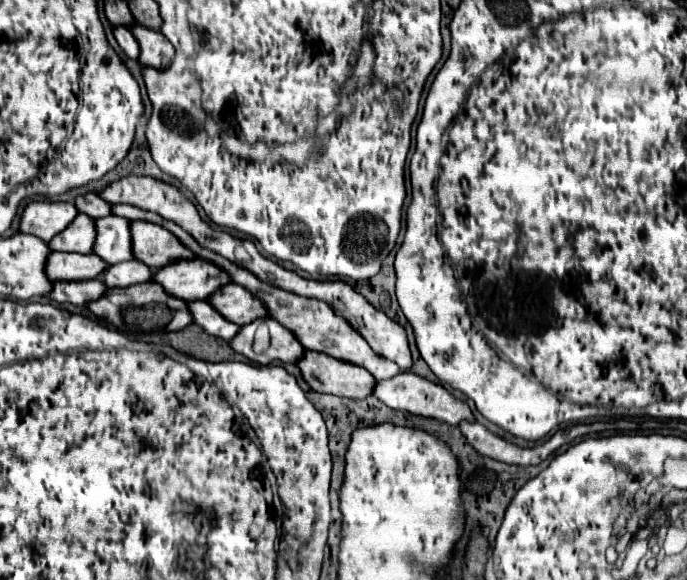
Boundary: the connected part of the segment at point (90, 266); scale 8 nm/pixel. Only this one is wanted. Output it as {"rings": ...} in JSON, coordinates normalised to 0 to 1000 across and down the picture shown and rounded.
{"rings":[[[79,434],[70,445],[70,479],[76,483],[131,483],[146,479],[157,462],[140,438],[108,438],[108,434]]]}

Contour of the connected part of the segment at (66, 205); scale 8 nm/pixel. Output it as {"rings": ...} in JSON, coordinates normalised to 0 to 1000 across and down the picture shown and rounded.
{"rings":[[[70,345],[44,348],[32,369],[29,397],[64,410],[64,417],[73,417],[111,372],[114,359],[105,348],[70,348]]]}

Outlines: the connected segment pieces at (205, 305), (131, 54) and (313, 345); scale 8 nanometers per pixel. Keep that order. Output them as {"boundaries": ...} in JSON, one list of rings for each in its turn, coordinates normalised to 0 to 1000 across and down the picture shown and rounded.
{"boundaries":[[[[277,521],[277,534],[282,534],[282,555],[291,559],[309,579],[338,586],[349,569],[346,559],[332,555],[306,521]]],[[[178,45],[166,48],[166,62],[172,69],[172,76],[178,79],[178,86],[186,93],[186,100],[201,100],[204,93],[204,79],[201,79],[201,69],[195,66],[195,59]]],[[[166,352],[166,362],[163,369],[172,369],[178,376],[189,376],[189,379],[213,379],[213,383],[224,383],[224,386],[233,386],[233,390],[242,390],[242,397],[247,397],[250,403],[256,403],[256,410],[274,424],[277,431],[282,431],[291,445],[306,445],[309,452],[317,452],[317,459],[323,459],[335,476],[338,476],[338,486],[346,486],[349,493],[358,493],[367,507],[376,507],[376,514],[387,514],[387,528],[393,528],[393,548],[405,552],[410,562],[422,566],[431,583],[440,590],[440,597],[445,603],[460,603],[460,607],[472,607],[472,610],[480,610],[486,617],[498,617],[504,624],[521,624],[524,631],[533,631],[533,638],[539,638],[539,645],[544,645],[550,655],[568,655],[574,652],[576,645],[582,645],[585,638],[565,617],[556,617],[553,610],[544,610],[544,603],[536,597],[536,590],[521,576],[521,569],[512,566],[509,555],[504,555],[498,545],[492,545],[475,521],[469,517],[460,517],[460,514],[443,514],[443,510],[434,510],[434,507],[425,507],[425,503],[416,503],[410,497],[402,497],[390,486],[381,486],[376,476],[370,476],[364,466],[346,459],[344,452],[335,452],[332,445],[320,441],[320,438],[311,438],[309,431],[297,428],[294,421],[288,421],[271,397],[265,397],[259,386],[247,383],[247,379],[239,379],[236,372],[224,369],[224,366],[215,366],[215,362],[204,362],[198,355],[189,355],[189,352]]]]}

